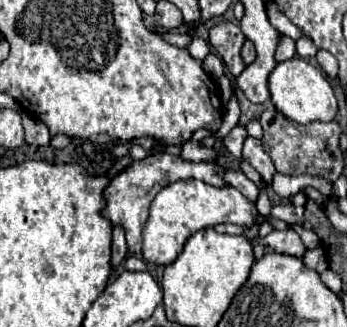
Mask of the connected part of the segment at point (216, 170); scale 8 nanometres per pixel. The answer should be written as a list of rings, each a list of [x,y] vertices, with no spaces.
[[[157,153],[157,155],[149,155],[141,161],[133,161],[127,169],[119,171],[111,183],[105,187],[103,197],[105,197],[105,207],[101,211],[101,215],[105,219],[109,219],[113,225],[121,225],[125,229],[125,239],[127,239],[127,247],[133,255],[141,253],[141,229],[143,223],[147,221],[149,215],[149,205],[153,201],[153,197],[169,183],[181,181],[181,179],[203,179],[205,183],[213,185],[213,187],[227,187],[225,179],[225,167],[221,167],[217,161],[185,161],[181,155],[169,155],[169,153]]]

